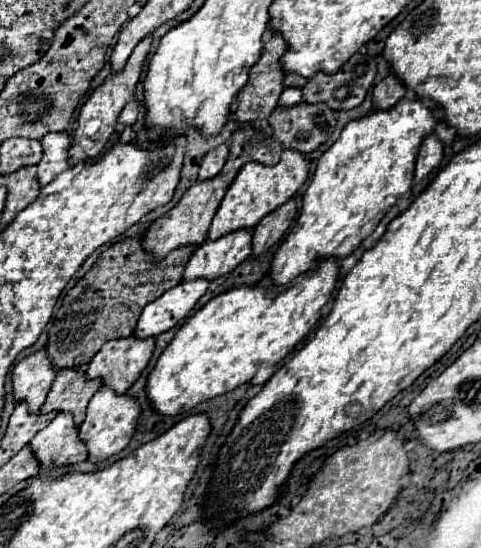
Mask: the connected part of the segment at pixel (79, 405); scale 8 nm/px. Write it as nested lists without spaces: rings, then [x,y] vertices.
[[[60,369],[40,411],[70,411],[74,415],[76,425],[80,425],[86,417],[88,401],[100,385],[102,379],[88,379],[84,371]]]

